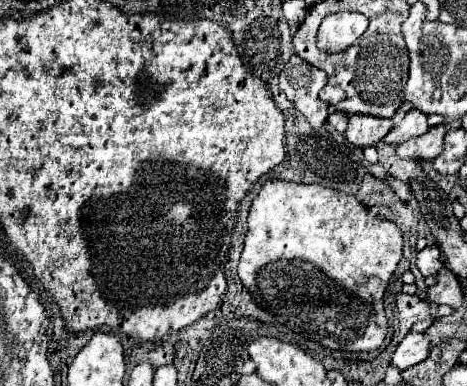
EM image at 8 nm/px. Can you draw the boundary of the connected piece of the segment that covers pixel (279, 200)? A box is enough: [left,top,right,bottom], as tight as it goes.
[239,180,403,352]

